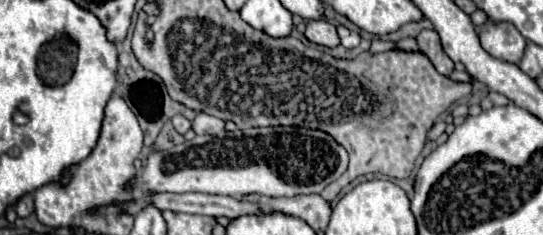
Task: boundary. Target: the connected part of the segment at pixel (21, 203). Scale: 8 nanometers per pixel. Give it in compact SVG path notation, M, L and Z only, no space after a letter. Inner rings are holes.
M26 194L26 196L22 196L22 198L18 200L18 204L16 204L16 214L18 214L20 218L28 218L32 212L34 212L34 198L32 198L30 194Z

